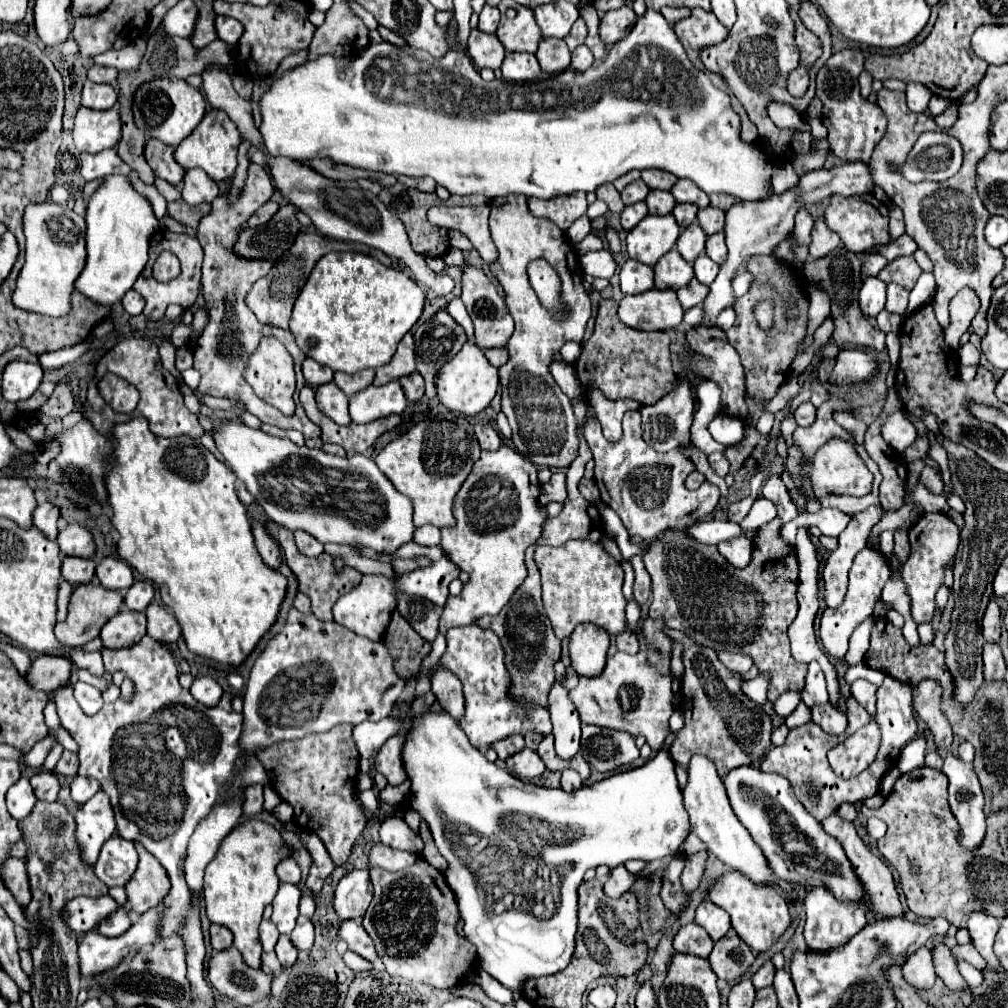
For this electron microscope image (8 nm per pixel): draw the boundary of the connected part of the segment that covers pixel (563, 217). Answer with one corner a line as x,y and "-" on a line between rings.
576,192
570,196
558,196
554,200
538,200
538,198
530,198
528,200
530,212
534,216
542,216
542,218
550,218
558,224
558,228
562,232
566,232
570,228
570,224
582,216
586,212
586,194
584,192

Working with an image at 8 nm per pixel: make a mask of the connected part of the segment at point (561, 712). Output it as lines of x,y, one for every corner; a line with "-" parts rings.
556,678
548,694
548,712
554,724
554,746
562,760
570,760
580,750
580,716
568,696
564,680

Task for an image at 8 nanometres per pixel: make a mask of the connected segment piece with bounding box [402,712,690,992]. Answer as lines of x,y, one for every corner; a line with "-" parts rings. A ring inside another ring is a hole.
426,712
412,720
402,760
408,778
412,780
412,808
428,822
436,848
448,862
444,876
458,900
464,936
476,946
482,970
512,992
522,992
522,984
530,978
556,974
570,964
578,928
576,890
586,870
600,864
614,868
634,858
650,862
664,856
676,856
678,846
690,834
674,762
664,750
640,768
614,774
568,794
522,782
488,762
486,756
468,742
460,724
446,712
-
542,910
558,912
554,912
552,918
542,920

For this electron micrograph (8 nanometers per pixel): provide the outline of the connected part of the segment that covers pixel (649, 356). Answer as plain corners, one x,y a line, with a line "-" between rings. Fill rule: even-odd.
600,300
594,334
582,342
582,354
574,364
578,380
588,392
592,386
600,388
608,398
632,398
640,404
654,404
674,386
676,374
670,360
670,336
666,332
640,332
626,328
616,316
618,302

